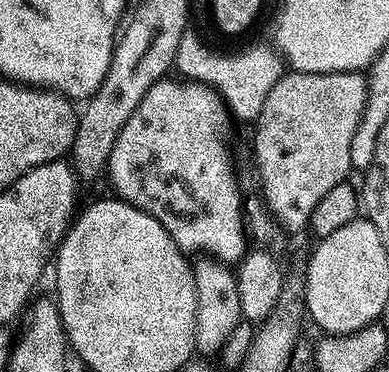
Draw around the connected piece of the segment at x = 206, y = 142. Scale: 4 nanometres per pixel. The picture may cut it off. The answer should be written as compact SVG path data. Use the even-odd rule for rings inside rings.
M166 76L161 81L156 82L147 92L147 96L143 96L143 100L139 100L139 108L135 108L135 112L131 112L131 120L127 120L127 124L123 124L123 132L119 132L119 136L115 140L115 148L111 148L111 156L107 167L109 182L113 185L112 193L121 201L131 204L151 216L155 216L155 220L159 220L159 224L163 224L163 228L167 228L171 240L175 240L175 244L182 254L186 256L208 256L217 258L221 262L236 264L247 253L247 245L245 246L247 231L243 194L240 194L241 188L237 184L236 176L233 175L233 166L225 148L225 138L221 135L228 128L229 122L231 123L231 115L225 108L225 101L210 86L205 86L202 82L188 80L172 82L171 79L172 77Z

